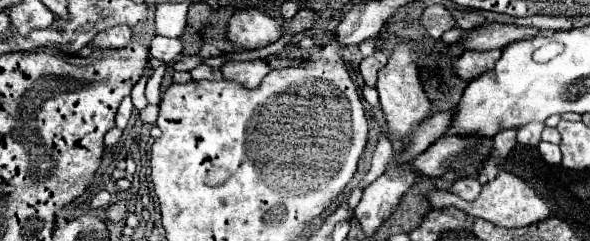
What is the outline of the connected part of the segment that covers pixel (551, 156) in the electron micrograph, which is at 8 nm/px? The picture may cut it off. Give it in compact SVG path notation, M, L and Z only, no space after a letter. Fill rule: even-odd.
M541 142L539 144L539 152L543 156L545 162L549 164L561 164L561 150L557 144L549 144L549 142Z

